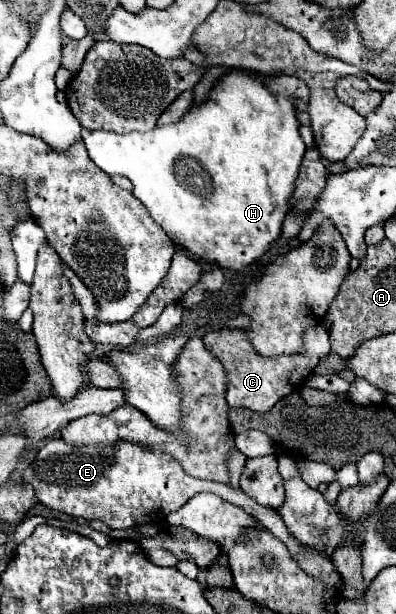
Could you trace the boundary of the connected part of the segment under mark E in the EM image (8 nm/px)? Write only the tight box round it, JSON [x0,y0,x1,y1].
[21,438,341,590]

